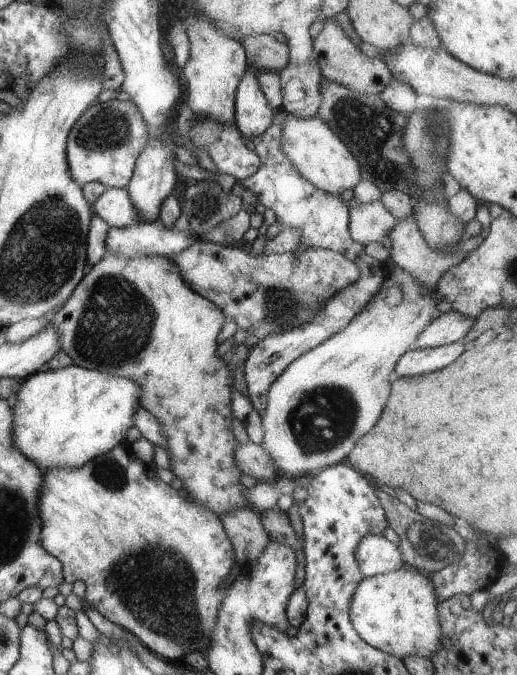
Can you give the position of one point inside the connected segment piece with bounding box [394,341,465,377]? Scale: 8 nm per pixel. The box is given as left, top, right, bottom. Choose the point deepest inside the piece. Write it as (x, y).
(414, 362)

